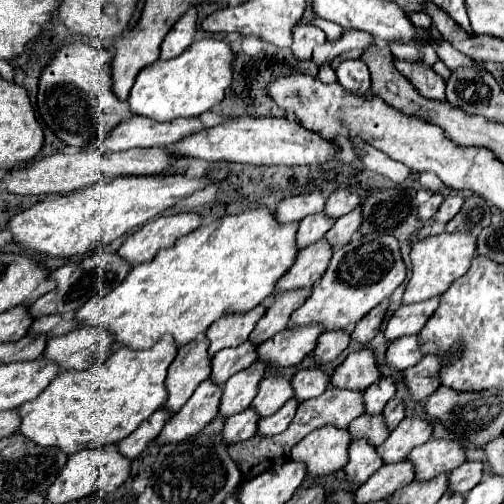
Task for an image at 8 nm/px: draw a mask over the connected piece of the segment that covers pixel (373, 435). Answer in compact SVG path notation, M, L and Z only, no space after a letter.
M360 415L358 419L354 419L348 427L352 439L362 439L366 437L372 445L382 445L382 441L388 439L390 431L386 427L386 421L384 421L384 415Z

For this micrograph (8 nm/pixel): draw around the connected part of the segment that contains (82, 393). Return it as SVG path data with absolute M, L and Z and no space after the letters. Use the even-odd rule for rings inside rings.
M164 335L152 349L134 351L120 347L106 363L94 363L82 371L60 371L60 375L30 403L20 407L20 431L42 447L60 447L66 455L82 449L118 443L140 427L168 399L166 371L176 359L178 345L172 335Z

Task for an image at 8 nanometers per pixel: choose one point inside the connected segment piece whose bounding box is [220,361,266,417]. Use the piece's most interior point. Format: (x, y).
(239, 391)

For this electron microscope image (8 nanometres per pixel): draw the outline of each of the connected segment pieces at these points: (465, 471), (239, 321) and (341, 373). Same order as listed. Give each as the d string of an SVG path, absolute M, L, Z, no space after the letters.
M466 461L458 469L450 473L450 489L460 493L470 493L474 485L480 483L484 475L484 463L482 461Z
M266 303L254 307L248 313L234 313L230 317L222 317L218 319L208 331L206 337L210 339L210 349L208 353L214 357L220 349L224 347L238 347L242 345L248 335L252 333L252 329L256 327L258 319L266 313Z
M360 349L356 353L350 353L344 359L344 363L334 371L330 387L364 391L378 379L380 379L380 369L376 363L374 349Z

